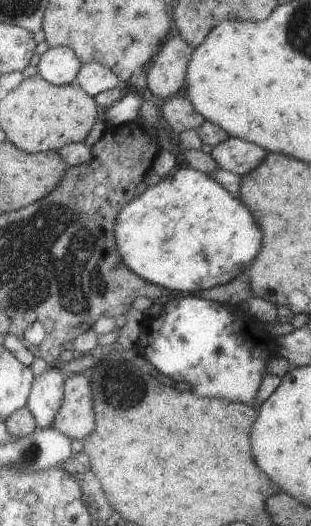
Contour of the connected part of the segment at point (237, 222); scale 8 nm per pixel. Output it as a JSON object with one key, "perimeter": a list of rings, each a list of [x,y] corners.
{"perimeter":[[[190,166],[188,168],[178,169],[175,174],[170,174],[168,178],[161,178],[155,186],[146,188],[145,191],[136,196],[130,204],[127,204],[116,221],[116,237],[122,260],[125,260],[126,264],[129,265],[134,272],[137,272],[142,278],[154,284],[178,292],[189,292],[190,295],[197,294],[202,290],[211,289],[212,287],[222,287],[225,284],[230,284],[232,279],[237,279],[238,276],[252,266],[252,260],[258,256],[258,252],[260,252],[260,248],[262,248],[262,230],[260,230],[256,218],[252,216],[252,212],[244,206],[242,198],[238,200],[238,198],[228,192],[222,184],[218,184],[216,180],[213,180],[209,174]]]}

